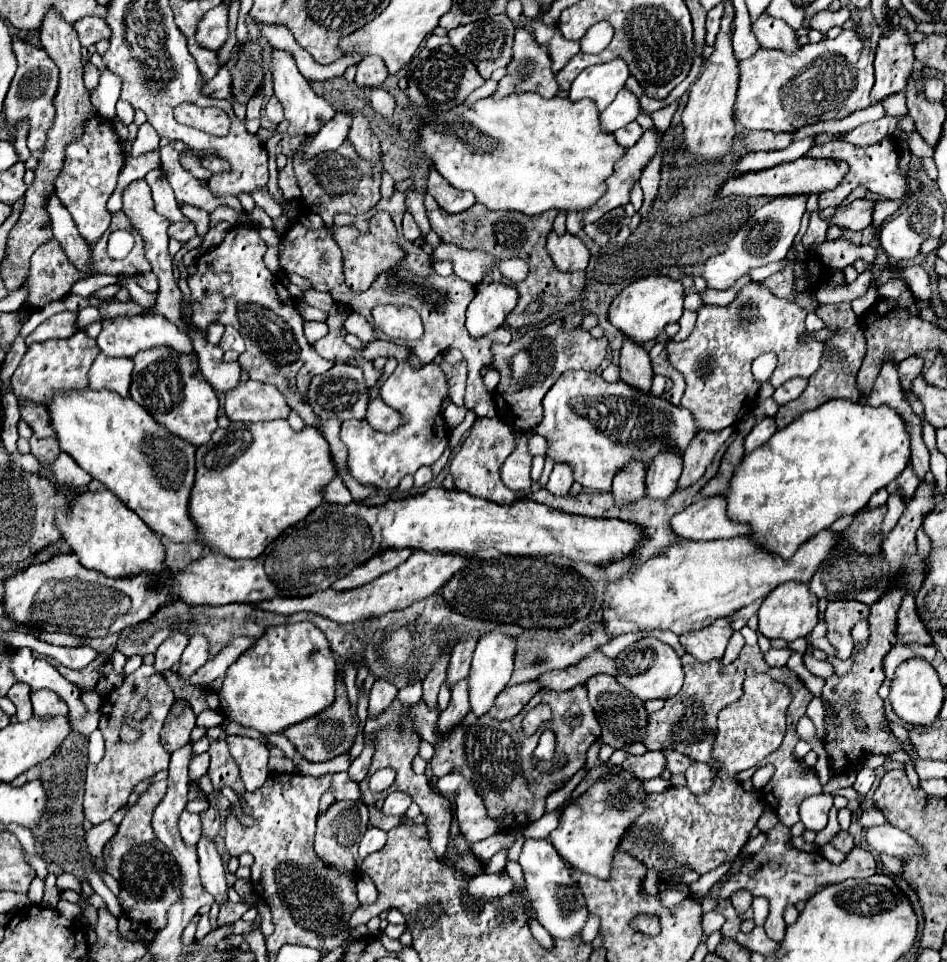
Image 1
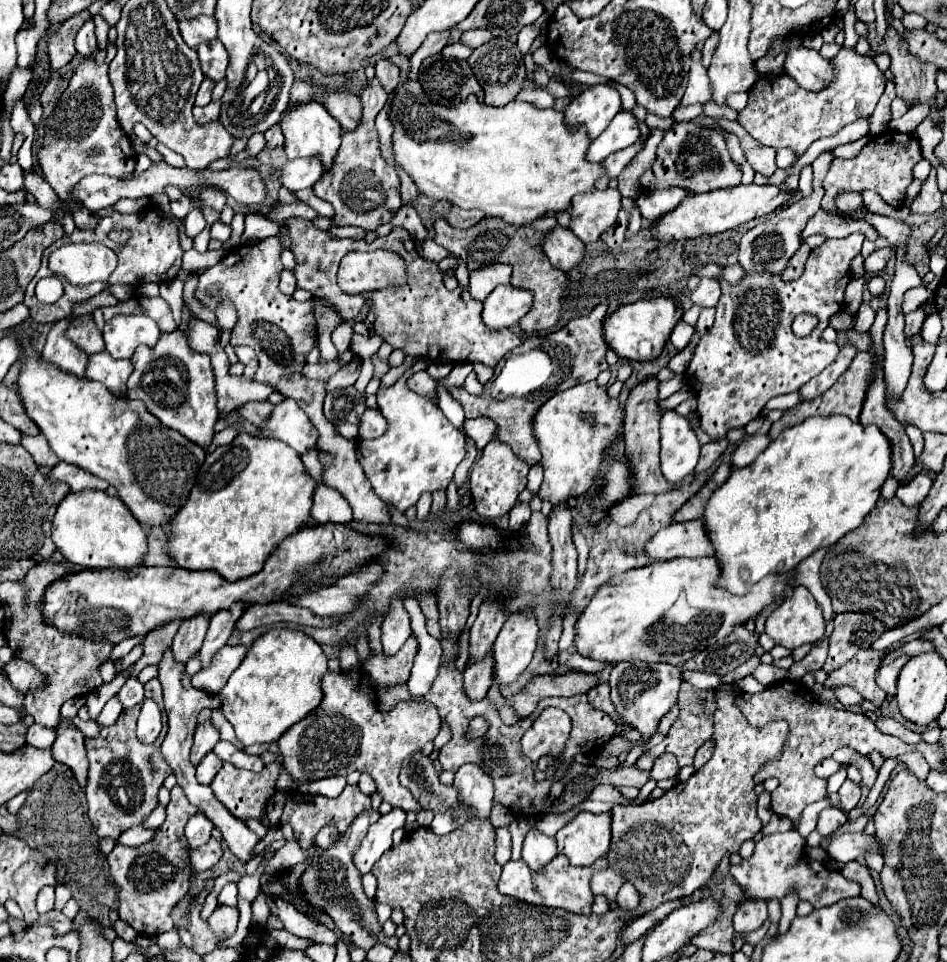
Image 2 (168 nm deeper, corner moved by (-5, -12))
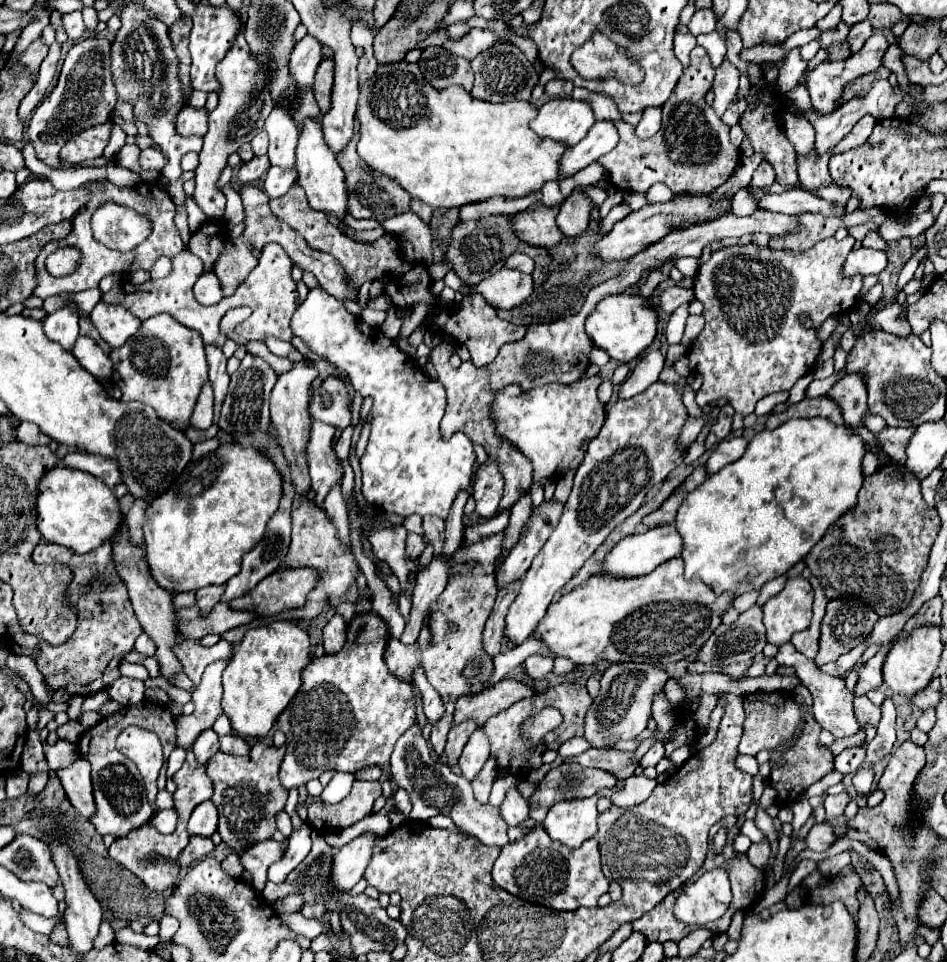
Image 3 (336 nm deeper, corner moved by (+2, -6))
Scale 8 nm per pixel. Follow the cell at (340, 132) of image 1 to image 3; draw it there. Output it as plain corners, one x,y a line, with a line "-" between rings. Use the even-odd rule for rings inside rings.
272,166
264,180
264,192
268,194
268,198
282,198
292,188
294,182
296,182
294,170
280,170
280,166

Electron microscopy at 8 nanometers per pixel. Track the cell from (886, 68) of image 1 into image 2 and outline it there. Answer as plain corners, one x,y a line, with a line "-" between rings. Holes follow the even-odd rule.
887,80
887,88
885,88
875,112
869,118
869,136
877,136
887,130
887,124
891,122
891,102
895,100
895,96
897,96
895,82

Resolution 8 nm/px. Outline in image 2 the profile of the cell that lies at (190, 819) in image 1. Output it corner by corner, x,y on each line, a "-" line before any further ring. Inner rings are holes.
201,812
191,816
185,826
185,838
189,842
189,848
195,850
195,848
203,846
211,838
211,830
213,830
213,824

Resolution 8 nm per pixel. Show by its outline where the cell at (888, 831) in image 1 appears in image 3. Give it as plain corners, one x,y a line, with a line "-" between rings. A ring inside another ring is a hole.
826,822
814,824
812,830
808,832
808,836
804,838
806,848
814,850
814,852
826,852
834,844
834,840
836,840
836,834

